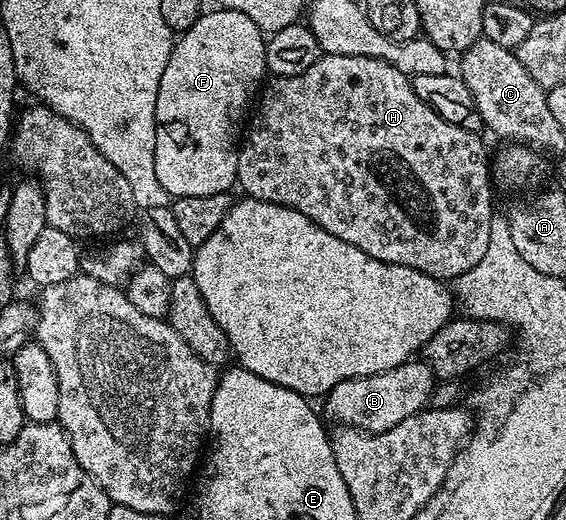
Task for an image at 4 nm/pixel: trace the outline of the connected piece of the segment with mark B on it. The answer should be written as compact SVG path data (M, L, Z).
M408 360L403 365L373 376L357 376L341 380L341 384L328 390L322 399L322 413L339 422L340 427L362 430L365 434L380 434L389 428L397 428L401 420L420 413L430 403L437 379L426 361Z

